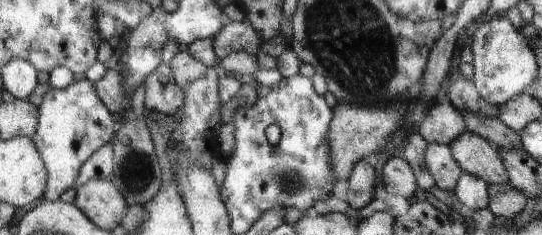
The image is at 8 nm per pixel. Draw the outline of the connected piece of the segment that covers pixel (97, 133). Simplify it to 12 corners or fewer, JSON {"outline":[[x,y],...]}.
{"outline":[[94,83],[52,88],[31,139],[60,201],[119,125]]}

